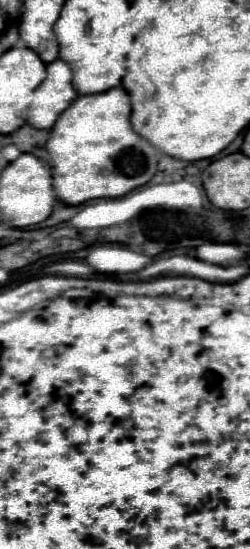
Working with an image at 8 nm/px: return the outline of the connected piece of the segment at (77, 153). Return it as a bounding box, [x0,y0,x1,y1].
[47,87,157,205]

